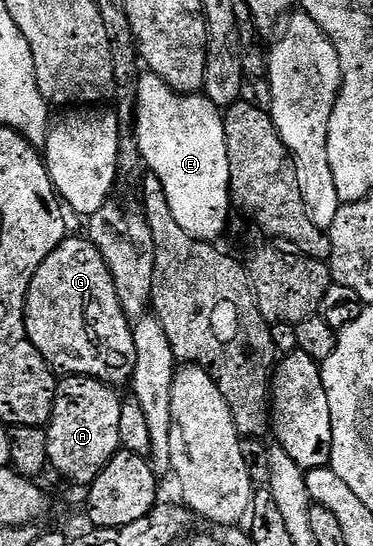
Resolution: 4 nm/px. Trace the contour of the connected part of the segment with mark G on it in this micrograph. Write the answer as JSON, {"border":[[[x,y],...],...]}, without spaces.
{"border":[[[66,237],[39,264],[35,276],[29,281],[29,291],[25,297],[25,331],[34,348],[54,371],[62,370],[65,376],[97,378],[108,382],[114,388],[128,383],[135,368],[135,340],[131,319],[123,312],[119,296],[115,292],[115,280],[103,260],[103,256],[93,247],[88,237]]]}

